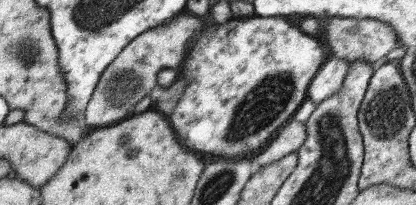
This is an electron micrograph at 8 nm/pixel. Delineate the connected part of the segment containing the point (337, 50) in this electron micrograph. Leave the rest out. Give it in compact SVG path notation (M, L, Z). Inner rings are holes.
M323 17L318 37L322 35L331 48L332 57L346 58L350 62L360 59L371 64L379 63L385 55L398 47L398 36L394 28L388 22L372 18Z

